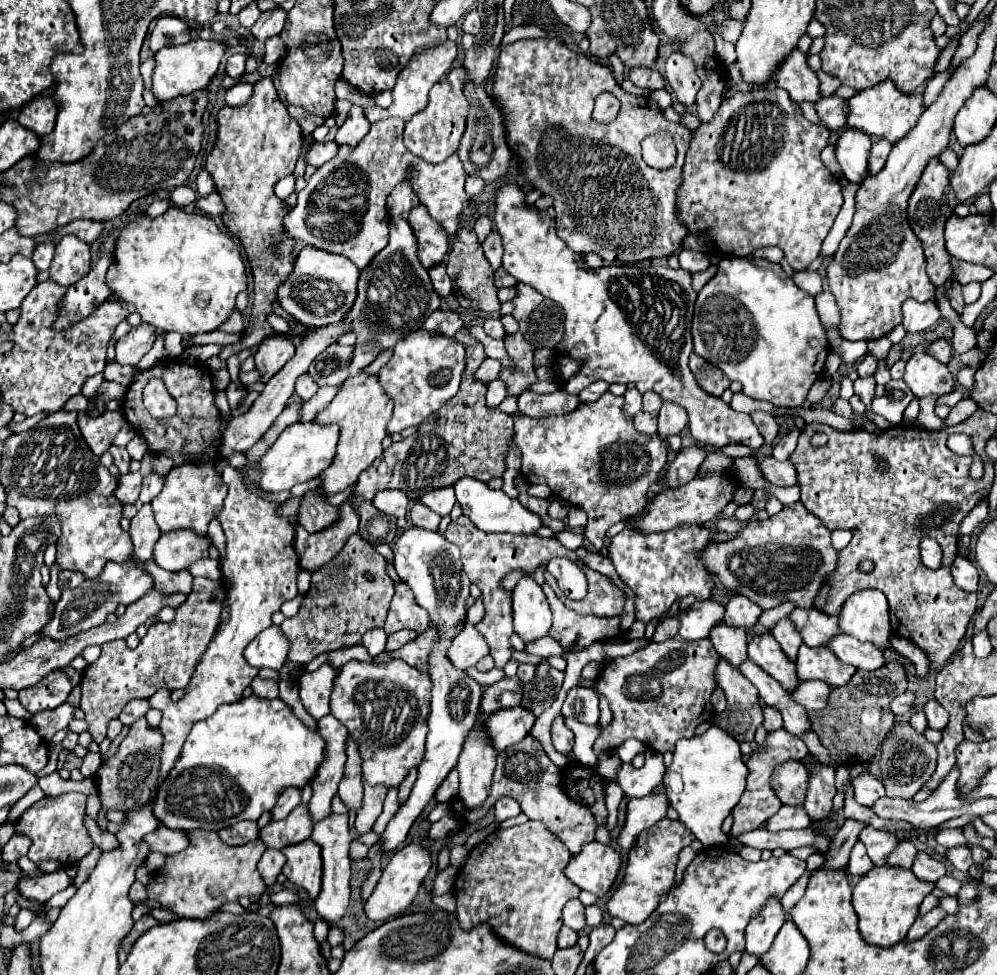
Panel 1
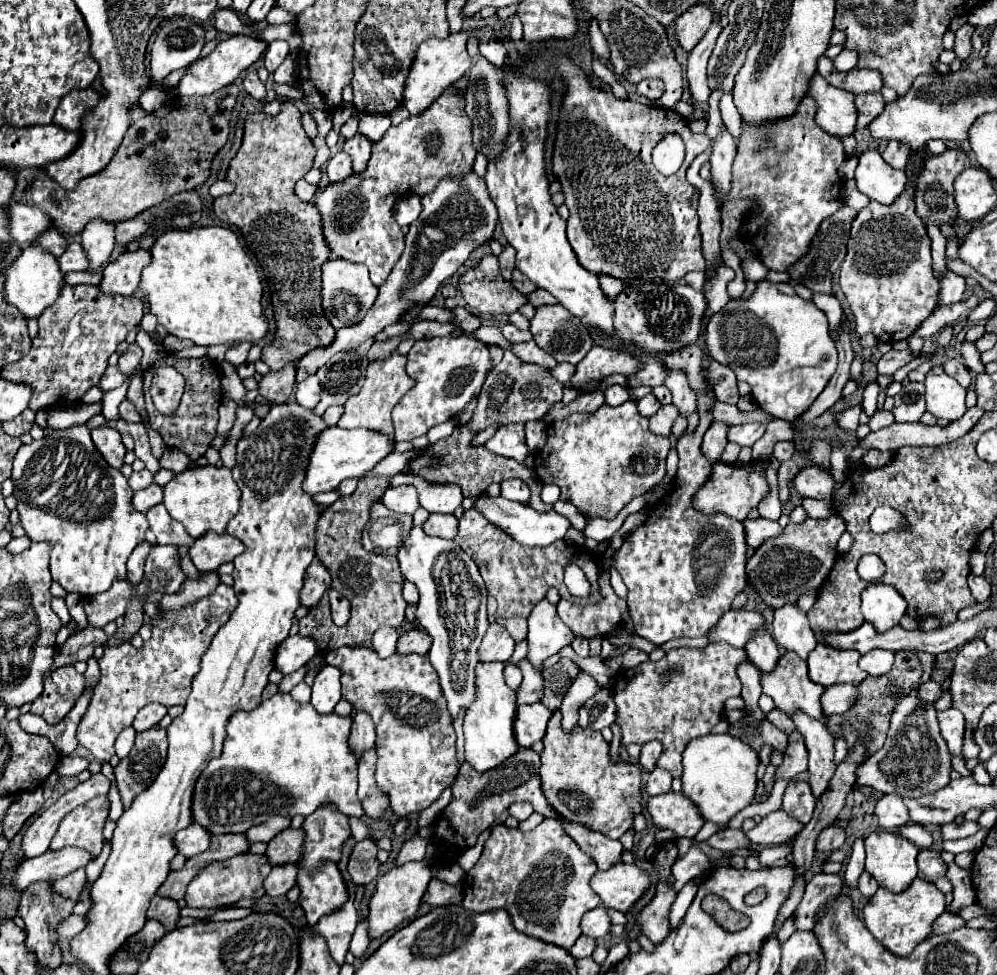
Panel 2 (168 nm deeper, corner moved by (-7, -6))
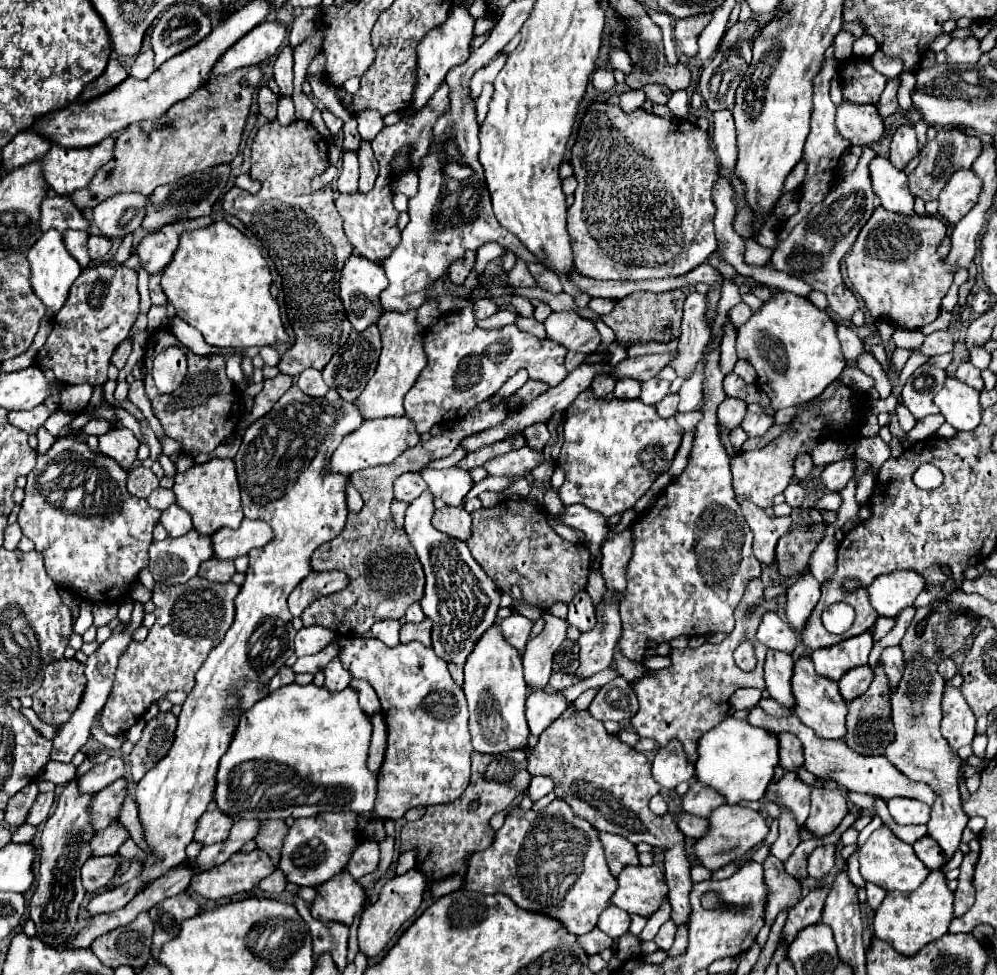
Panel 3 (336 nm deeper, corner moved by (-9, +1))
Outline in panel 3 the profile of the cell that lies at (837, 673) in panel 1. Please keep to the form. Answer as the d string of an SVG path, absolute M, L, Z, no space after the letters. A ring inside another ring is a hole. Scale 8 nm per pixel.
M866 630L864 634L848 638L846 642L840 642L836 646L814 650L812 662L820 676L826 676L830 680L840 680L850 668L868 662L868 654L872 646L874 646L872 634L870 630Z

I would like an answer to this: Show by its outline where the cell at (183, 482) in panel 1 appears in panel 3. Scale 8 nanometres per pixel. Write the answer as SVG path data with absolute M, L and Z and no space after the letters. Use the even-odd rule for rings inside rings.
M230 458L226 460L210 460L206 464L196 464L188 468L186 472L180 472L174 476L174 494L176 494L176 504L190 512L194 520L194 528L200 534L214 534L216 530L228 526L228 528L238 528L244 514L240 508L240 488L238 488L238 478L236 478L236 468Z

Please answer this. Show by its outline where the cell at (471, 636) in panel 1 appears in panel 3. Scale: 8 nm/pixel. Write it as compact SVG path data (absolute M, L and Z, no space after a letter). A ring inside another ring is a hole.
M512 614L510 618L500 620L500 628L504 632L504 638L518 650L522 650L524 644L528 642L532 626L534 626L534 622L530 618L520 616L520 614Z

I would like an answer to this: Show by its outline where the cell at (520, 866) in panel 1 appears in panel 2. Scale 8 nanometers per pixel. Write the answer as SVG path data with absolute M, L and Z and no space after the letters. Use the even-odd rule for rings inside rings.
M544 819L528 833L496 825L482 857L466 873L462 905L472 913L504 909L520 933L570 949L580 937L582 915L600 905L600 897L588 885L596 869L592 857L580 851L556 819Z

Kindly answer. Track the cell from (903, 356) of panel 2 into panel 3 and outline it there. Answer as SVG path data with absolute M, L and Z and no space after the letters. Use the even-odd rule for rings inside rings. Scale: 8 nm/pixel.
M948 330L932 332L922 346L922 354L926 356L938 356L938 354L946 354L952 350L954 350L954 336Z

